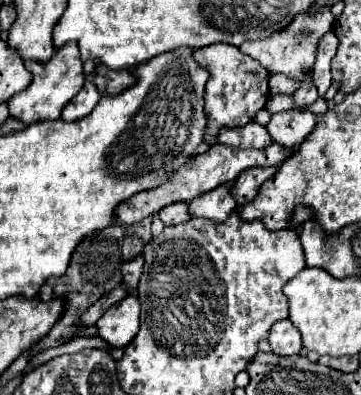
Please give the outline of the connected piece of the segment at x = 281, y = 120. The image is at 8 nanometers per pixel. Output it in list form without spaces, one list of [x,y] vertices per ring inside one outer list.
[[[291,109],[283,113],[275,113],[267,125],[269,135],[275,143],[285,149],[295,149],[301,141],[311,133],[317,123],[317,115],[307,109]]]

